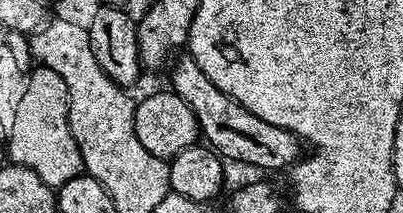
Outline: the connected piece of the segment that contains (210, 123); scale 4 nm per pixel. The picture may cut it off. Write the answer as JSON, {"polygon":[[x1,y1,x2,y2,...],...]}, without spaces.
{"polygon":[[186,54,178,65,173,65,174,73,171,74,172,91,196,114,200,136,209,147,213,148,223,161,235,160,238,164,251,164,254,168,267,168,270,172,289,170,298,163,303,155,303,141,299,140,294,132,284,130,280,126,272,126,272,122,264,122,252,110,240,106,240,102,233,100,194,60]]}

